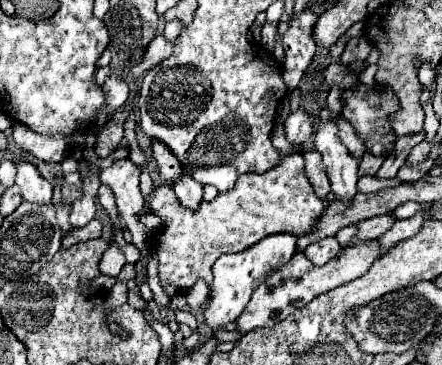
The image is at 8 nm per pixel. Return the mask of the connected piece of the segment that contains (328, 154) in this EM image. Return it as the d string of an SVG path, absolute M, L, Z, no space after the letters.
M318 122L318 130L314 134L316 150L324 158L324 166L330 178L332 194L336 200L344 204L352 204L356 196L358 182L358 162L346 152L346 146L338 140L338 128L334 122Z

